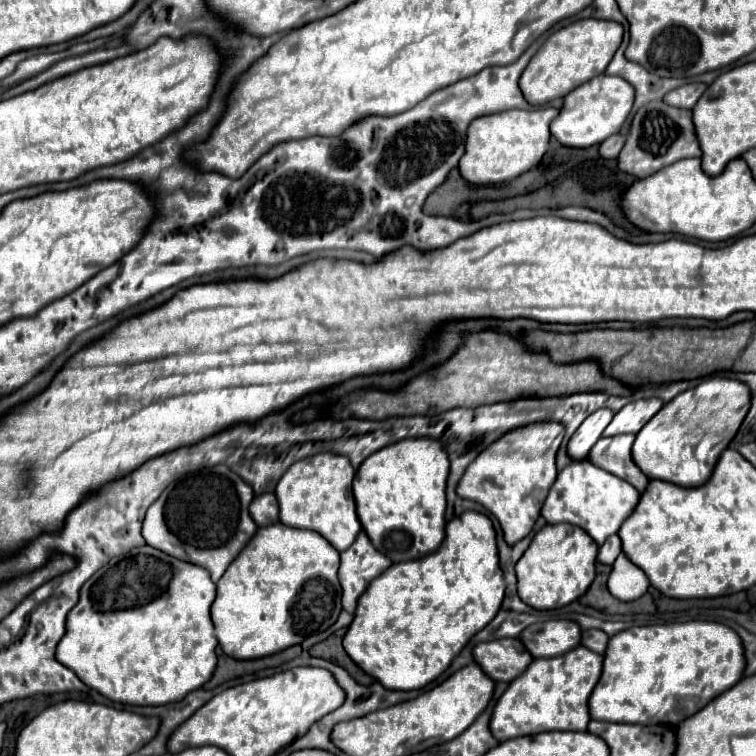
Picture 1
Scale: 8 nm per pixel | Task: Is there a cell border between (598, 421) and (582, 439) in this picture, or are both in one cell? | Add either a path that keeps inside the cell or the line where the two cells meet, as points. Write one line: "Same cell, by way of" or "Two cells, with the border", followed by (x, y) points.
Same cell, by way of (592, 429)

